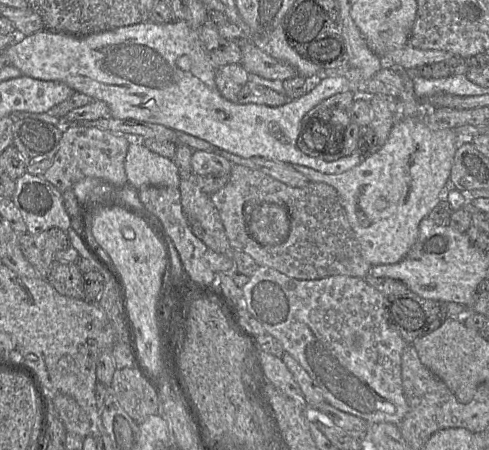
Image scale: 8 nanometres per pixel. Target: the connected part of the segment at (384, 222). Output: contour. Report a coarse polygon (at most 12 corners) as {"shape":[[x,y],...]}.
{"shape":[[397,119],[337,190],[371,266],[394,264],[444,196],[455,129]]}

